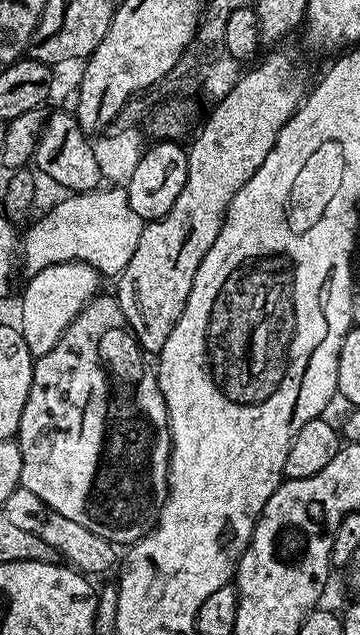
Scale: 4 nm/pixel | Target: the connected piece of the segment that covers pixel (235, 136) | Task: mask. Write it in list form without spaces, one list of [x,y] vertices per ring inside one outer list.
[[[275,52],[272,56],[265,57],[252,72],[245,73],[220,98],[219,106],[208,114],[207,121],[204,122],[203,129],[199,132],[199,137],[192,144],[189,144],[187,148],[187,177],[185,178],[185,186],[181,186],[181,194],[177,194],[177,202],[173,202],[173,210],[169,210],[169,214],[165,214],[160,220],[144,223],[143,233],[137,244],[137,250],[133,253],[133,258],[130,258],[129,264],[117,276],[117,282],[119,282],[117,299],[119,305],[127,319],[127,327],[135,335],[135,340],[144,353],[157,354],[165,346],[169,334],[173,334],[173,326],[177,326],[177,318],[181,318],[181,310],[185,310],[185,302],[189,302],[189,290],[193,290],[193,278],[197,278],[197,266],[201,266],[201,258],[205,258],[205,254],[209,254],[209,246],[213,246],[213,242],[217,242],[217,234],[221,234],[221,226],[225,222],[227,211],[237,194],[237,190],[241,190],[241,186],[245,186],[245,182],[249,182],[249,178],[253,178],[253,174],[257,174],[257,166],[261,166],[261,162],[265,162],[265,154],[269,154],[269,150],[273,150],[273,142],[277,142],[277,134],[281,134],[285,122],[289,122],[289,118],[293,118],[293,114],[299,109],[300,104],[303,103],[308,88],[309,83],[307,84],[306,78],[303,77],[302,70],[295,65],[294,58],[287,52]]]

